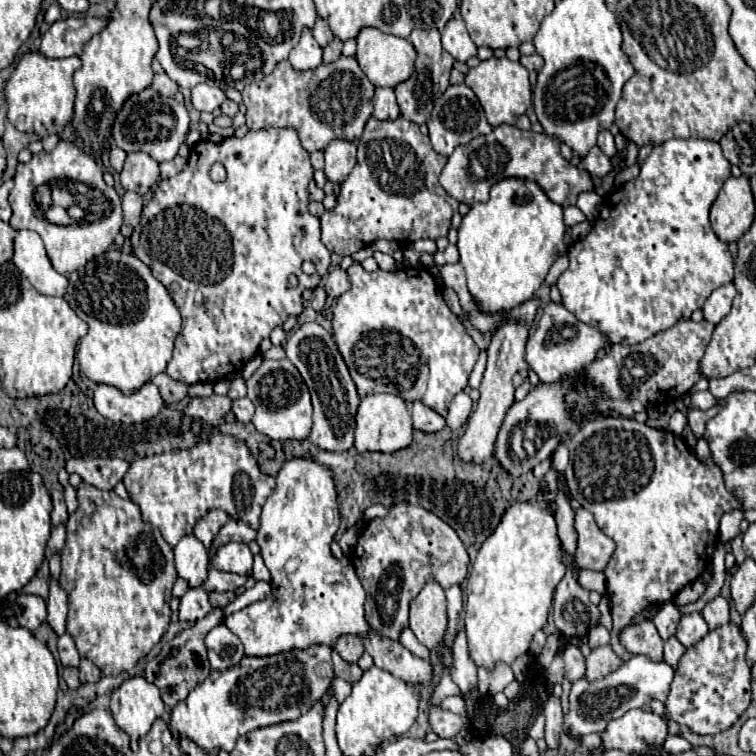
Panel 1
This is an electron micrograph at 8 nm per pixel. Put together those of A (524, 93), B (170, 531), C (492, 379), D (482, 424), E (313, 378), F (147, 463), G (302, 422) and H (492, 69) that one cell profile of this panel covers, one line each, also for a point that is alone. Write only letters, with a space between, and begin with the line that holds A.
A H
B F
C D
E
G

